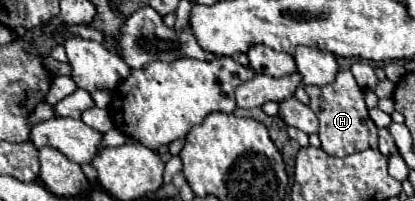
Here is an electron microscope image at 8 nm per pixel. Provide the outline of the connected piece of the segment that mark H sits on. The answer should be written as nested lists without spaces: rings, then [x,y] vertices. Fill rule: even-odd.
[[[349,69],[339,71],[335,81],[325,87],[309,85],[304,89],[310,98],[309,107],[319,119],[319,139],[325,153],[333,157],[347,157],[355,151],[377,147],[377,127],[367,113],[363,89],[357,85]]]

